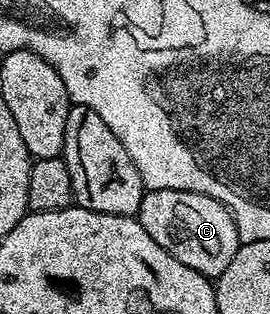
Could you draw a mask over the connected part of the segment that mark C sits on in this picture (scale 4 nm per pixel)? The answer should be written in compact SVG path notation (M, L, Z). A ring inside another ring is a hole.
M162 188L146 191L136 219L140 220L143 230L147 230L163 250L179 258L183 266L191 266L191 270L199 270L199 274L210 278L221 276L223 270L227 270L227 262L235 258L239 247L233 213L215 198L203 194Z

